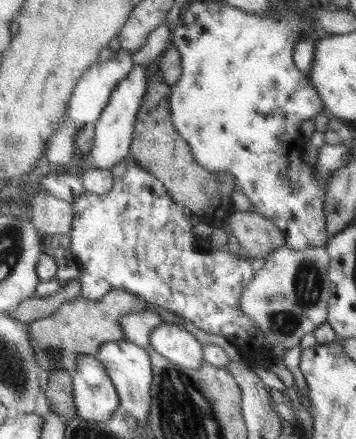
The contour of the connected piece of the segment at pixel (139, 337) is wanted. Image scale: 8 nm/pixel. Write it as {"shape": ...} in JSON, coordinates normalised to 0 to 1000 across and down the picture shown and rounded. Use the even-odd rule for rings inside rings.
{"shape":[[[402,704],[402,708],[368,708],[334,727],[334,743],[346,752],[346,765],[354,777],[368,777],[396,793],[413,793],[421,786],[419,761],[441,743],[452,743],[461,729],[441,708]]]}

